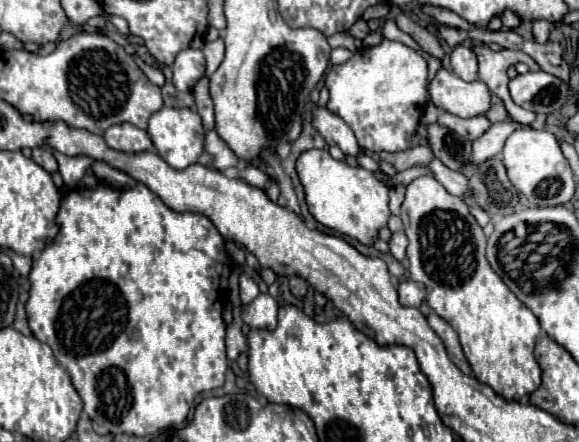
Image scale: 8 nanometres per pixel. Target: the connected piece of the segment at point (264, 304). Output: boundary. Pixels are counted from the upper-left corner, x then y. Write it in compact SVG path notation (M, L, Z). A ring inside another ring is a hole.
M260 293L250 305L242 307L242 319L250 329L276 329L278 323L278 301L268 295Z

